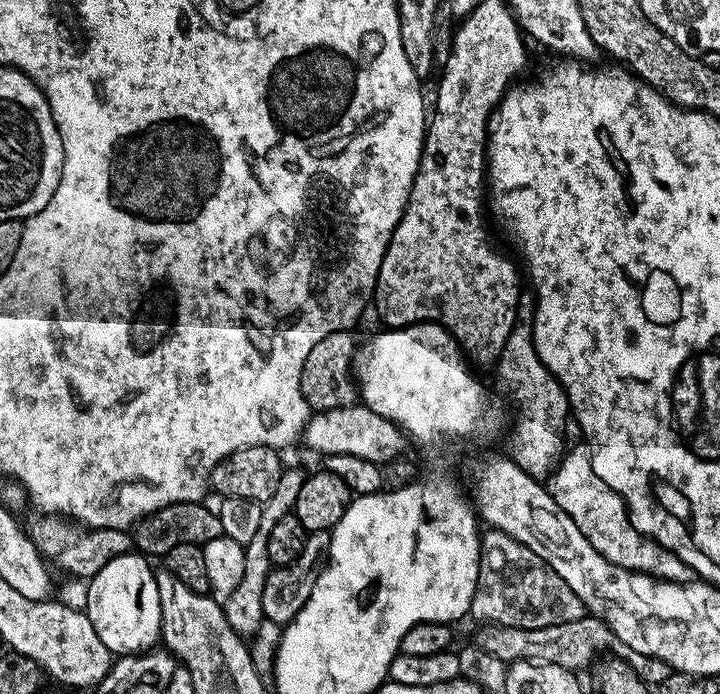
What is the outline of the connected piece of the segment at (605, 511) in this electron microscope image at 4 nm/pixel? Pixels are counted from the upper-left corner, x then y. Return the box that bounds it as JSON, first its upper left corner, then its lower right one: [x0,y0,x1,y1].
[552,447,694,584]

